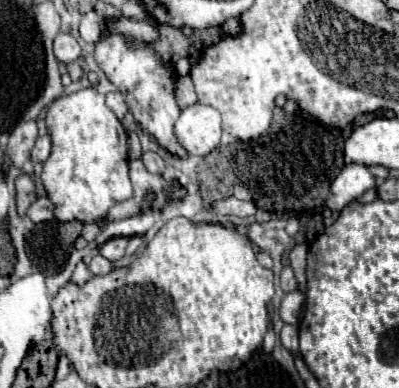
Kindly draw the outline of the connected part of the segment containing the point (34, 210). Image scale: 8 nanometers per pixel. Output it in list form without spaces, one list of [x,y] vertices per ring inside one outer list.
[[[38,198],[28,210],[28,218],[34,222],[52,220],[54,218],[54,202],[50,198]]]

